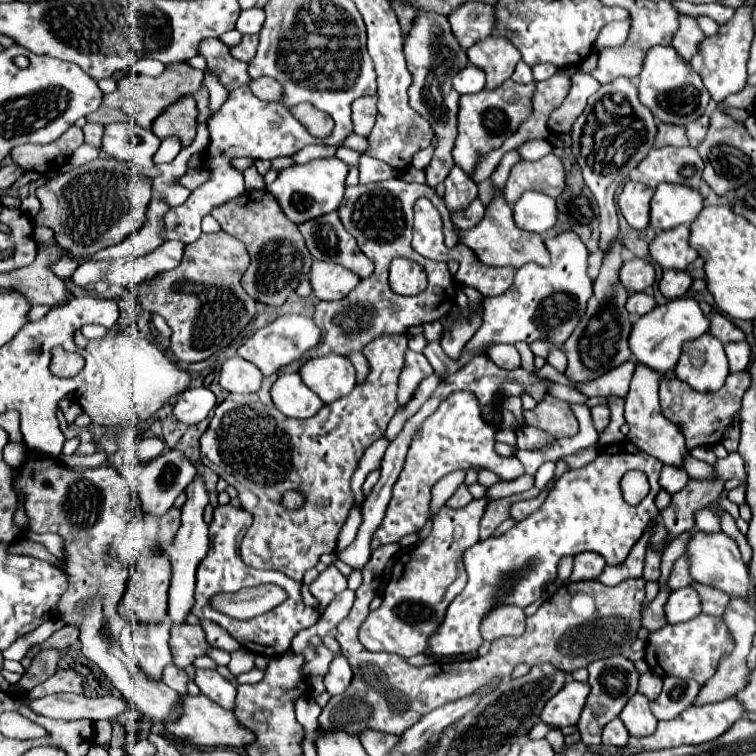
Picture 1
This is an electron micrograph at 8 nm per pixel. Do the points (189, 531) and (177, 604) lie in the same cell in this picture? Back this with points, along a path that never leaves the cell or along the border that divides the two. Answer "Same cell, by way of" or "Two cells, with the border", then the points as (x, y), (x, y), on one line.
Same cell, by way of (181, 567)

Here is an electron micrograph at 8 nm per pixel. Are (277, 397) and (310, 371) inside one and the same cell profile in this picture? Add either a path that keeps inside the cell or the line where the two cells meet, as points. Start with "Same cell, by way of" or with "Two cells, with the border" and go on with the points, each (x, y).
Two cells, with the border (299, 373), (302, 381), (325, 404)

